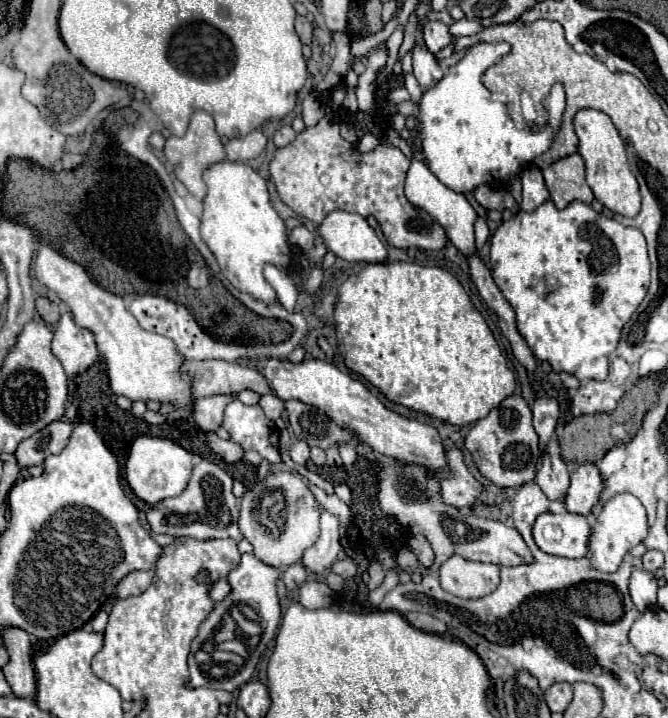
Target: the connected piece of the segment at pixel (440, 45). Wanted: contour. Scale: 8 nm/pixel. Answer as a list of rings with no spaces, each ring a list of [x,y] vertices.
[[[425,22],[423,24],[423,38],[427,48],[437,54],[439,50],[443,50],[445,46],[449,46],[453,42],[453,36],[449,32],[449,26],[443,22]]]

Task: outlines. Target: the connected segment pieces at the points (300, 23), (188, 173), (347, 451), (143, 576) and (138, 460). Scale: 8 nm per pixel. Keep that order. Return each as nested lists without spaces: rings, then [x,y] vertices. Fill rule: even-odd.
[[[297,16],[295,30],[297,30],[297,34],[299,34],[299,38],[301,38],[303,44],[311,44],[311,40],[313,40],[313,34],[311,34],[313,32],[313,24],[307,22],[305,16]]]
[[[193,112],[191,116],[191,122],[189,122],[189,130],[185,136],[171,136],[167,142],[165,142],[165,158],[167,162],[171,160],[171,166],[173,166],[173,172],[175,176],[189,188],[189,192],[203,200],[205,196],[205,182],[201,178],[203,170],[213,164],[213,162],[219,162],[219,160],[225,160],[225,146],[215,130],[215,124],[213,124],[213,118],[207,114],[207,112]]]
[[[342,444],[339,446],[339,454],[342,459],[343,466],[354,464],[357,460],[357,452],[355,446],[351,446],[348,444]]]
[[[155,568],[149,570],[139,570],[139,572],[129,572],[127,576],[123,576],[117,584],[117,596],[119,598],[127,598],[133,594],[141,594],[153,580],[155,576]]]
[[[137,436],[131,444],[127,464],[125,464],[125,478],[133,490],[133,494],[147,504],[157,504],[165,498],[179,496],[185,492],[193,470],[193,454],[185,450],[171,438],[155,438],[155,436]]]

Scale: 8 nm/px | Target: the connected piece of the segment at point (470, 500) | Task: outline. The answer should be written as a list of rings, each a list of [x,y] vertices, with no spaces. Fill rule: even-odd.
[[[453,446],[447,452],[447,460],[451,470],[449,474],[445,472],[441,478],[441,498],[445,500],[445,504],[451,504],[455,508],[473,506],[481,496],[481,486],[467,470],[463,450]]]

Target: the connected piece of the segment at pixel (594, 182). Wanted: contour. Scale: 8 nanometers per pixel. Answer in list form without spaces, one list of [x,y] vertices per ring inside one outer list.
[[[583,108],[575,114],[573,118],[573,126],[575,126],[575,134],[579,138],[579,146],[577,152],[583,156],[585,160],[586,181],[595,198],[609,208],[613,214],[621,214],[625,218],[633,218],[637,216],[637,212],[641,210],[641,194],[639,194],[639,184],[629,168],[627,162],[627,152],[625,152],[625,142],[619,136],[615,124],[611,122],[611,118],[599,110],[593,108]]]

